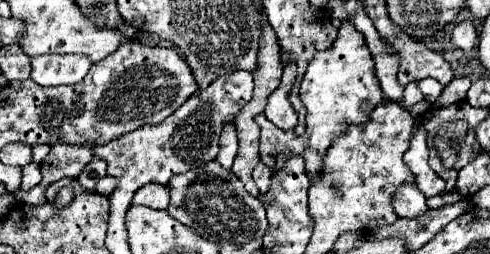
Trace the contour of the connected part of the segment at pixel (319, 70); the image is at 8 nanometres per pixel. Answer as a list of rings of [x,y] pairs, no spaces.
[[[344,22],[338,30],[338,38],[330,50],[318,52],[302,82],[300,84],[300,99],[306,107],[306,134],[296,136],[294,132],[284,132],[278,126],[274,126],[264,114],[258,114],[254,120],[260,126],[260,156],[262,162],[268,164],[272,170],[280,170],[284,160],[288,156],[304,156],[306,172],[310,180],[318,174],[322,166],[322,156],[326,148],[330,146],[330,140],[334,140],[348,124],[362,124],[366,122],[366,116],[370,116],[370,110],[382,100],[380,84],[374,74],[374,60],[370,56],[370,50],[364,42],[364,36],[350,24]]]

